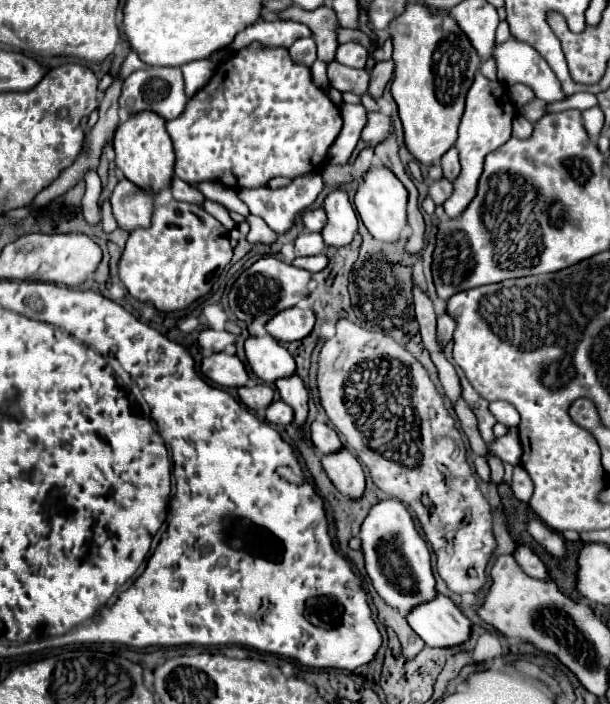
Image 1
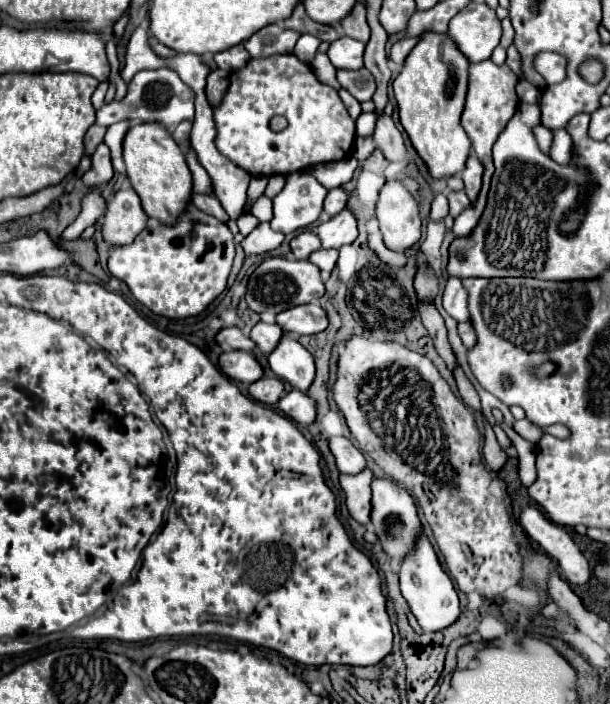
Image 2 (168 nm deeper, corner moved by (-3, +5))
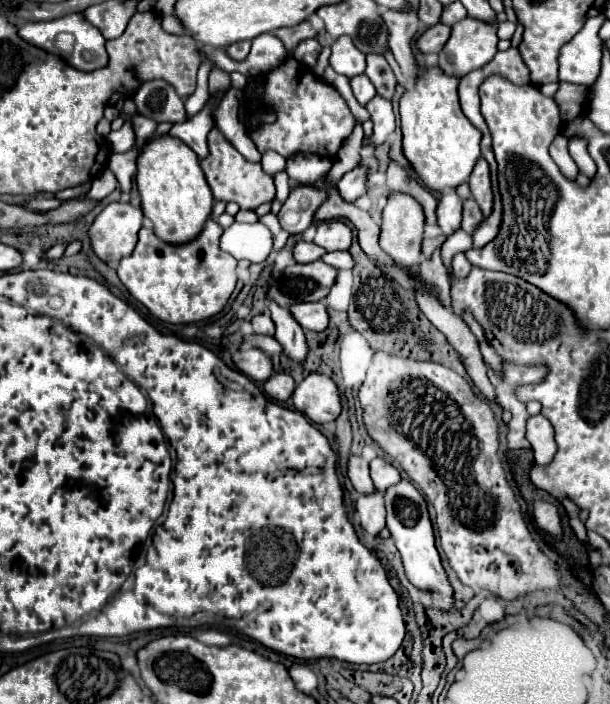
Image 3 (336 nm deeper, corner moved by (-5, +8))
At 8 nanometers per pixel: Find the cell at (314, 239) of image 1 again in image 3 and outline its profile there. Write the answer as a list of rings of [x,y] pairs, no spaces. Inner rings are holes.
[[[299,240],[299,242],[295,244],[295,250],[293,250],[295,260],[301,262],[301,264],[315,262],[315,260],[319,260],[323,254],[325,254],[325,248],[317,246],[315,242],[305,242],[305,240]]]

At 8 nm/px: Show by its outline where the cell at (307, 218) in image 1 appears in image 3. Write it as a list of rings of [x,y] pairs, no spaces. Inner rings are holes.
[[[357,166],[351,172],[347,172],[339,182],[337,182],[337,192],[345,202],[353,202],[359,194],[365,190],[365,174],[367,170]]]

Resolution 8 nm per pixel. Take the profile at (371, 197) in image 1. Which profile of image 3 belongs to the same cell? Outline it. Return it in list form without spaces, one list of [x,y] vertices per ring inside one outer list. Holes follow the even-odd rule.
[[[393,192],[387,200],[381,220],[381,248],[401,266],[417,266],[421,262],[423,208],[403,192]]]

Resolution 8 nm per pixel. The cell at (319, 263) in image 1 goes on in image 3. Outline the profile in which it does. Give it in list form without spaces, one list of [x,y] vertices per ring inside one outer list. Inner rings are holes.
[[[327,252],[321,260],[333,268],[353,268],[353,258],[349,252]]]

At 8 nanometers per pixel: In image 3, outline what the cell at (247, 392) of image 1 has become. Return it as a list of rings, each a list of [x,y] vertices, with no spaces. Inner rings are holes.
[[[273,372],[269,380],[263,382],[263,392],[271,398],[271,400],[277,400],[277,402],[285,402],[289,400],[289,396],[293,394],[295,390],[295,382],[289,374],[277,374]]]

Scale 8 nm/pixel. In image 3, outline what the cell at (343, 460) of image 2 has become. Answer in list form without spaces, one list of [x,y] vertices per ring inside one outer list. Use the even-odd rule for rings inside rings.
[[[353,454],[349,456],[347,474],[349,474],[349,480],[353,482],[353,486],[359,494],[375,492],[375,488],[371,484],[371,476],[369,476],[369,462],[363,460],[361,456],[353,456]]]

